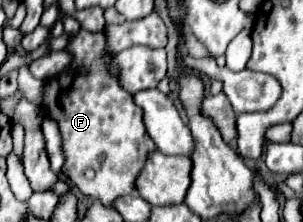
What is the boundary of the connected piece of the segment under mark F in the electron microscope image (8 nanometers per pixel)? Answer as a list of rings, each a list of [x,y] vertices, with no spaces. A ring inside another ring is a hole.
[[[80,29],[66,51],[72,55],[72,61],[64,71],[44,83],[42,107],[44,113],[60,127],[64,151],[62,173],[84,195],[100,199],[104,205],[112,205],[116,197],[134,191],[134,179],[148,153],[156,147],[144,129],[142,109],[134,105],[132,95],[124,91],[120,79],[110,71],[114,55],[106,51],[106,33]],[[46,87],[62,87],[60,95],[54,99],[56,107],[50,107]]]

